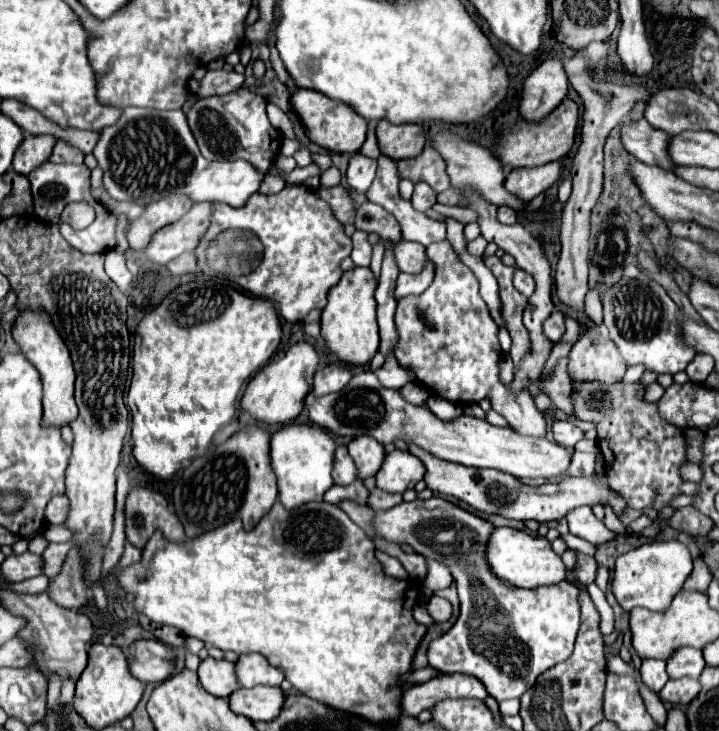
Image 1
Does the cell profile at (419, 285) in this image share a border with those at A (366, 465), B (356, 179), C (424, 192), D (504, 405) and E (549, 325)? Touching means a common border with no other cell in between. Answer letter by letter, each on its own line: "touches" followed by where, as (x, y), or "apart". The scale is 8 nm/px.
A: apart
B: apart
C: apart
D: touches (428, 286)
E: apart

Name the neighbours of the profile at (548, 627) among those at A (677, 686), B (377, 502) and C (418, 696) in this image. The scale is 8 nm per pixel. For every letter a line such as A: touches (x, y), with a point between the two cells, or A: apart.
A: apart
B: touches (389, 507)
C: touches (468, 675)

